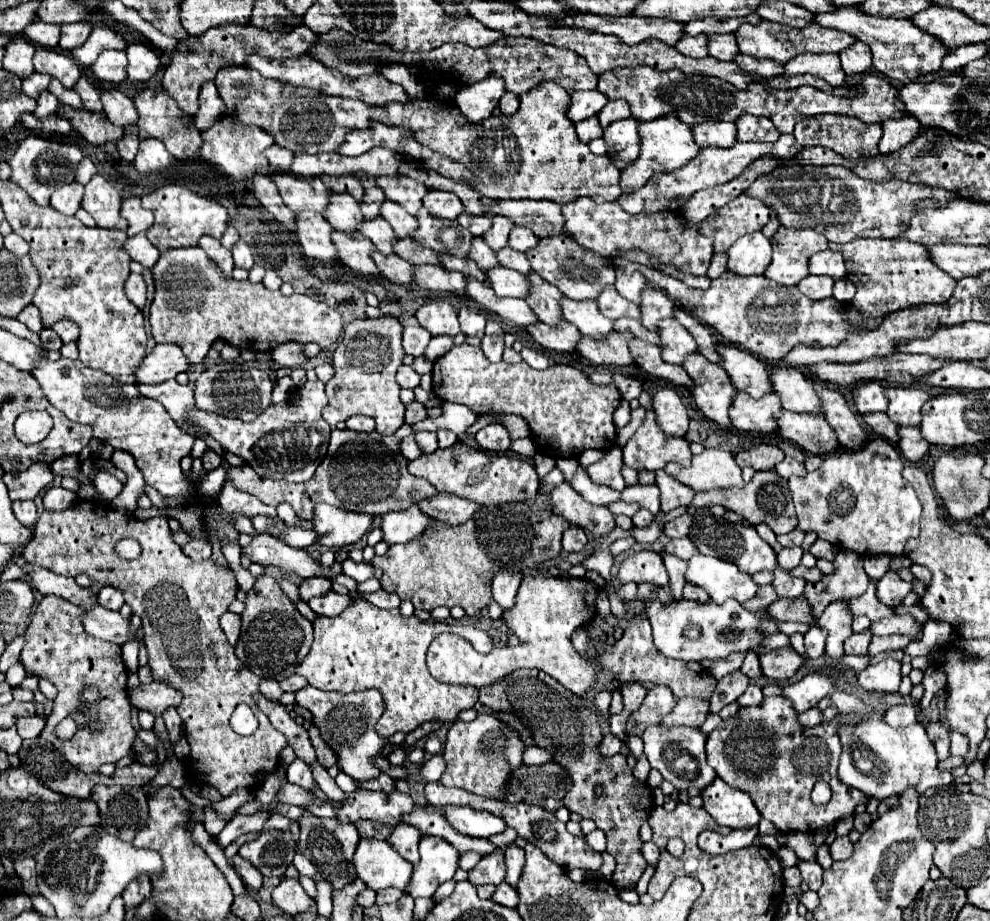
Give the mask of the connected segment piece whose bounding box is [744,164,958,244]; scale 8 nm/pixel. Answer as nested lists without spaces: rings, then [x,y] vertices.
[[[788,164],[788,166],[774,168],[766,176],[756,178],[744,194],[764,200],[764,204],[770,204],[772,208],[776,208],[778,222],[782,226],[812,228],[812,230],[818,230],[820,234],[824,234],[828,238],[828,242],[836,242],[836,244],[844,244],[854,238],[896,238],[908,226],[918,200],[934,198],[944,204],[952,198],[958,198],[954,192],[930,188],[924,184],[910,184],[910,182],[902,182],[902,180],[882,180],[882,182],[864,180],[864,178],[856,176],[850,168],[844,168],[844,166],[800,166],[800,164]]]

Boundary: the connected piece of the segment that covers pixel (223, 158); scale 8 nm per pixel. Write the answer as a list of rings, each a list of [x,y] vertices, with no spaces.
[[[222,118],[212,128],[202,132],[202,138],[204,138],[204,146],[200,150],[200,156],[206,162],[210,162],[212,166],[226,172],[236,182],[240,182],[244,186],[252,186],[254,174],[270,174],[270,166],[268,166],[268,160],[264,158],[264,150],[270,148],[274,144],[274,140],[272,140],[272,136],[262,132],[260,128],[242,126],[240,122],[234,122],[230,118]]]

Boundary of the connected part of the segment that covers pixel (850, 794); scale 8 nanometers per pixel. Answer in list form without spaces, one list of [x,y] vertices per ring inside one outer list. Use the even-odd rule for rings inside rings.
[[[770,696],[758,706],[740,708],[736,716],[722,720],[708,734],[708,764],[724,782],[728,782],[728,786],[750,794],[762,818],[770,820],[782,834],[814,834],[818,828],[852,814],[858,804],[868,802],[860,790],[846,786],[836,774],[840,756],[840,740],[836,736],[838,724],[840,720],[834,718],[828,724],[804,728],[788,698]],[[820,780],[828,782],[832,788],[832,800],[826,806],[816,806],[810,800],[810,792]]]

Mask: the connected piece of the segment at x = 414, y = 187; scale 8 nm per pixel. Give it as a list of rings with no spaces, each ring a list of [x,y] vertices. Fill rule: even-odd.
[[[394,174],[394,176],[380,176],[376,178],[376,184],[384,190],[386,198],[400,204],[408,214],[414,214],[422,206],[422,198],[428,194],[428,188],[410,176]]]

